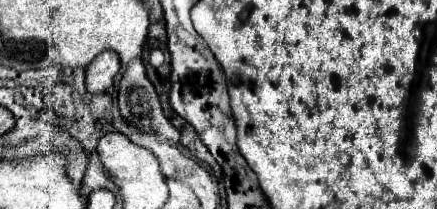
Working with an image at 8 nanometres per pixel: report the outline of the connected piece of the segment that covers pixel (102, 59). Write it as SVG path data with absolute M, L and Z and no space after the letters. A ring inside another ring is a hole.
M103 51L89 63L87 71L87 89L89 93L111 93L113 91L113 77L119 71L119 55L115 51Z

